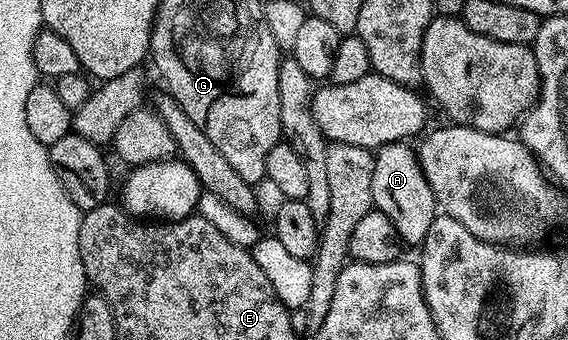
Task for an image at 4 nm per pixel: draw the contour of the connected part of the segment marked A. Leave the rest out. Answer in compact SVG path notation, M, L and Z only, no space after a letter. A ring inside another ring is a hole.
M410 143L386 144L374 153L372 205L393 222L400 241L404 245L422 245L429 226L437 215L435 195L419 165L416 149Z

